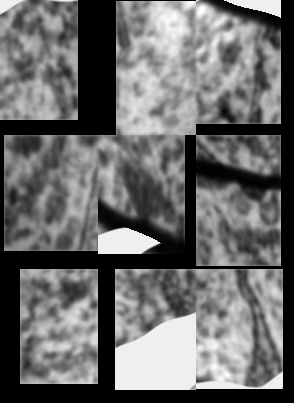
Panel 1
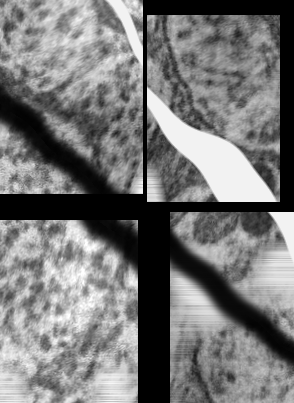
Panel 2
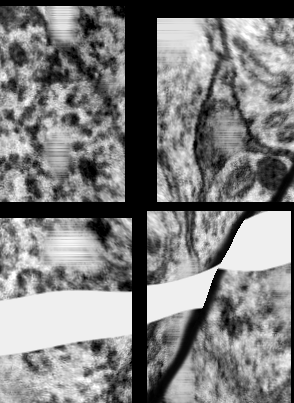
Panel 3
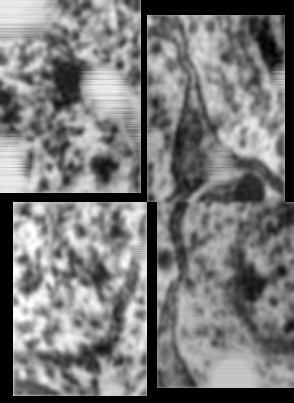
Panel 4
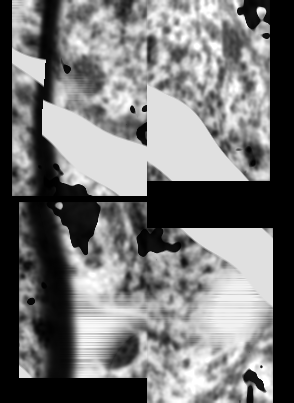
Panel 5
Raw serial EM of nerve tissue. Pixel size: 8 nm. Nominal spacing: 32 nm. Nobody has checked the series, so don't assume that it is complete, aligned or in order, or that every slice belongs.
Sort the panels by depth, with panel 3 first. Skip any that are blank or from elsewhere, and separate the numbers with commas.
3, 2, 5, 4, 1

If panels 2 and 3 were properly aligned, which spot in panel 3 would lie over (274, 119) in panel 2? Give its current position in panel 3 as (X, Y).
(293, 125)

